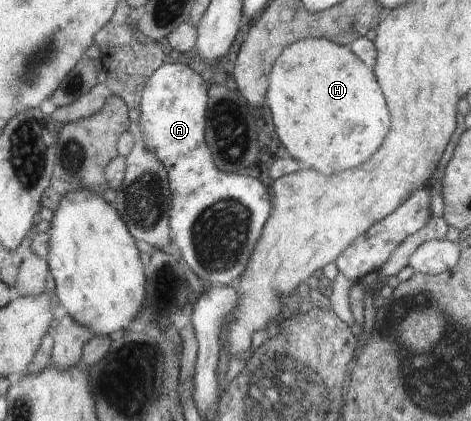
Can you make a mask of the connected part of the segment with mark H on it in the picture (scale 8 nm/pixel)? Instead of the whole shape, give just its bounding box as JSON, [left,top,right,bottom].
[268,38,390,175]

